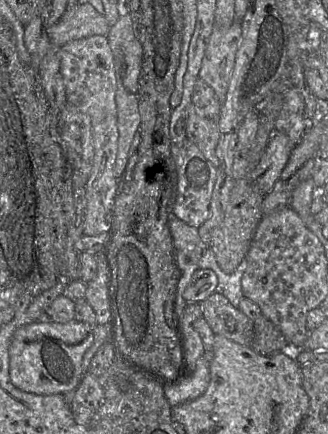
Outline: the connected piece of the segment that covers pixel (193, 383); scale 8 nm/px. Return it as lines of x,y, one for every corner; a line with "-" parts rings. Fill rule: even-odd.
212,350
205,351
193,372
184,373
173,382
163,382
164,394
171,407
192,401
206,391
210,381
209,367
212,358

